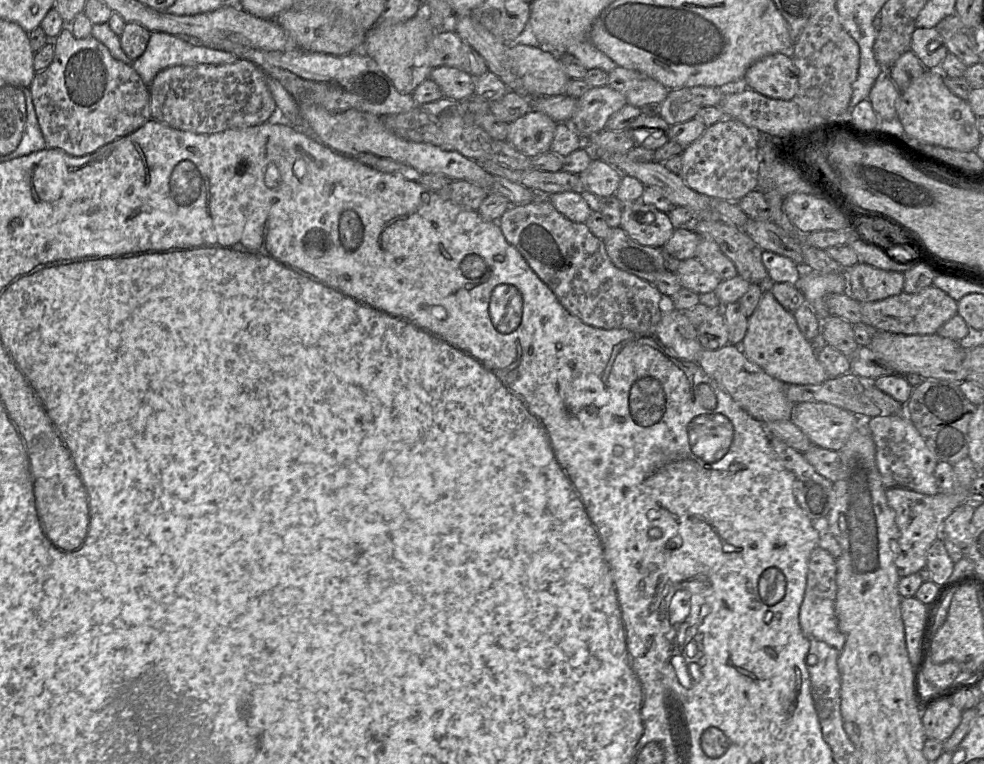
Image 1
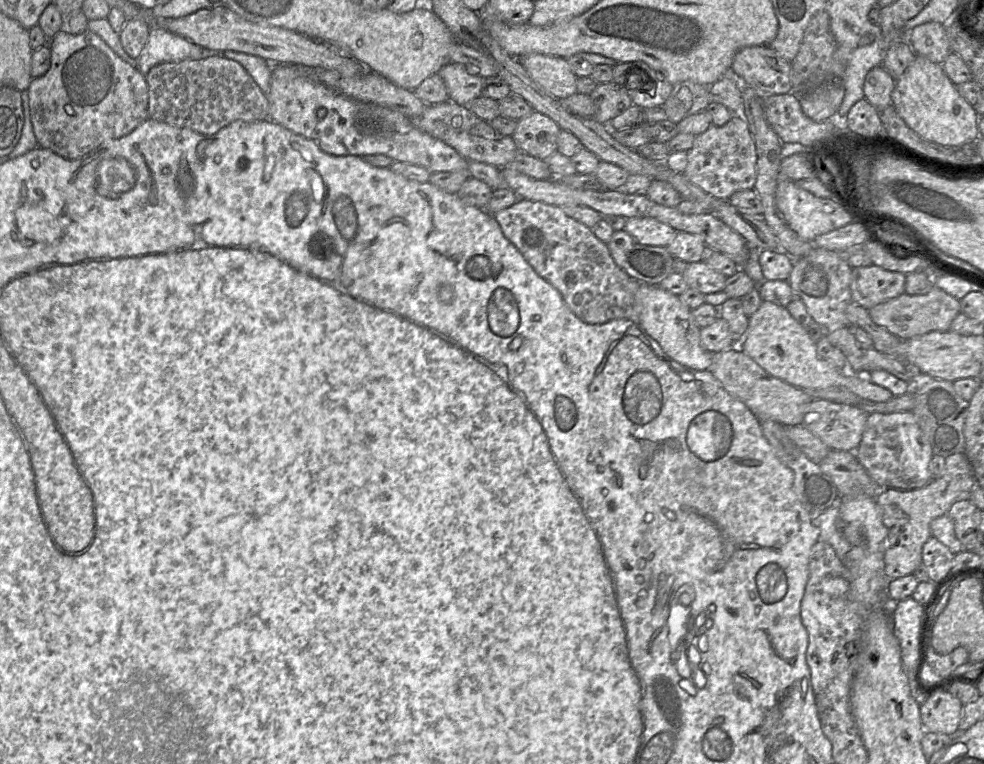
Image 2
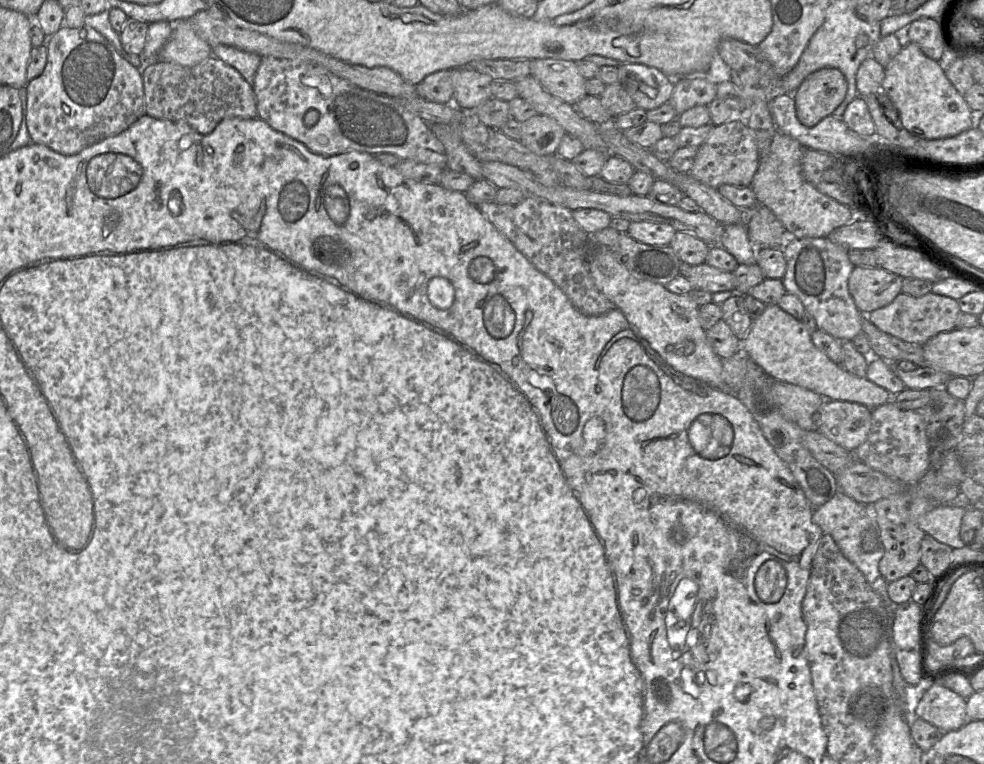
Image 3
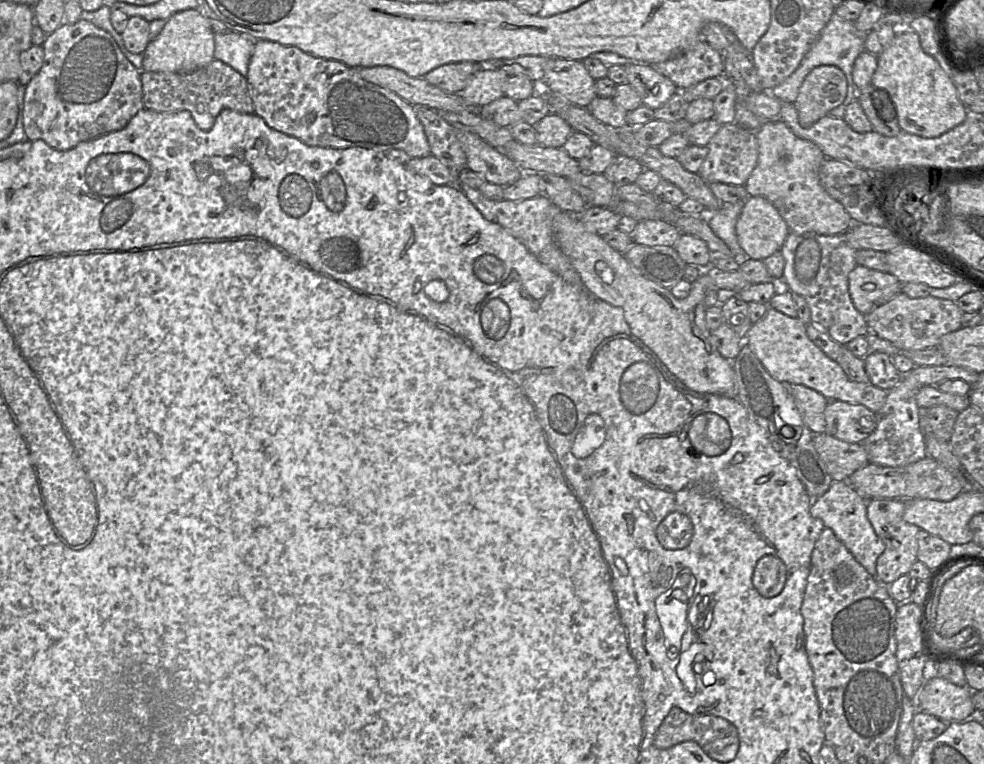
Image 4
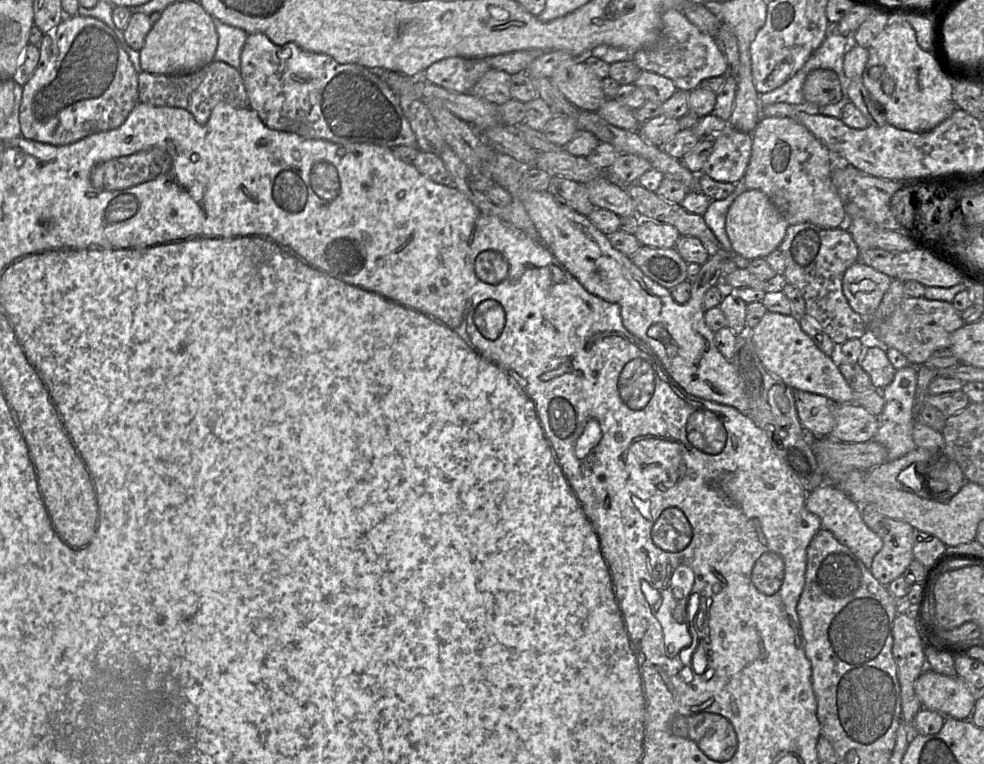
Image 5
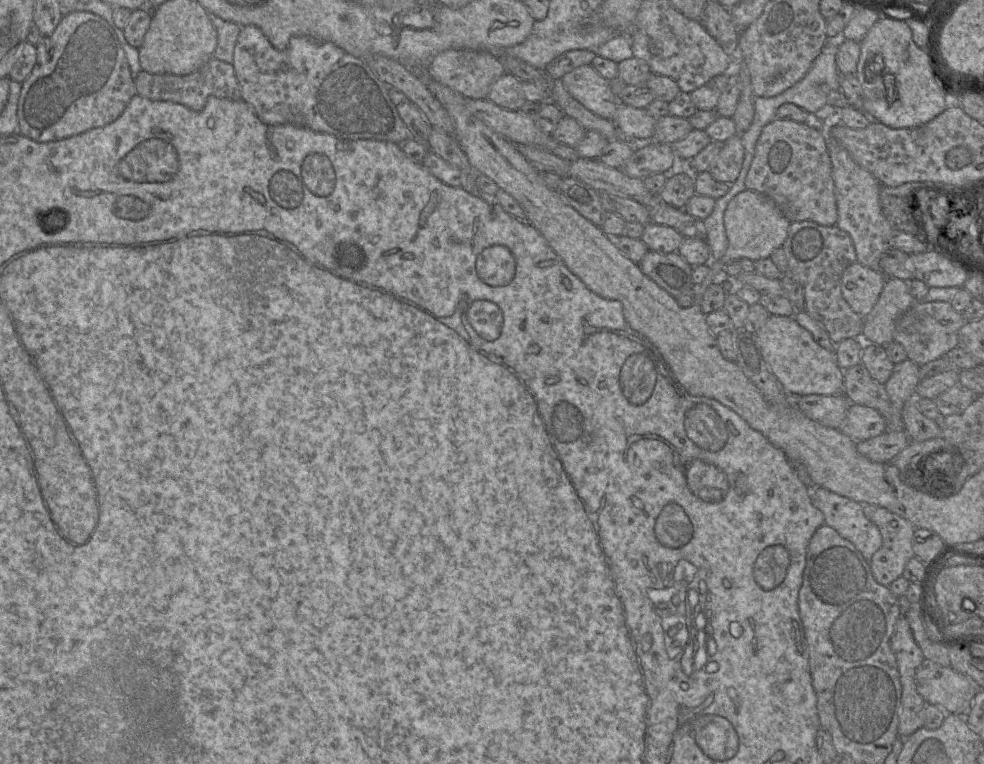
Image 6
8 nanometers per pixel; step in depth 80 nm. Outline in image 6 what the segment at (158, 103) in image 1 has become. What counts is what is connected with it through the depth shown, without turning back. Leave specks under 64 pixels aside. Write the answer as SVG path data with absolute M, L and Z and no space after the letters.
M211 58L197 71L188 75L152 74L141 70L136 79L137 94L156 101L171 101L201 111L209 96L241 100L241 90L232 63Z

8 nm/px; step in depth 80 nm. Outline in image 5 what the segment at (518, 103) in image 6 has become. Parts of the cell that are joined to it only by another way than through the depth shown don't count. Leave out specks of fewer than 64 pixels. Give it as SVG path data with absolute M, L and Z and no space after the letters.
M491 68L476 82L471 94L502 105L512 98L510 87L511 75L503 70Z

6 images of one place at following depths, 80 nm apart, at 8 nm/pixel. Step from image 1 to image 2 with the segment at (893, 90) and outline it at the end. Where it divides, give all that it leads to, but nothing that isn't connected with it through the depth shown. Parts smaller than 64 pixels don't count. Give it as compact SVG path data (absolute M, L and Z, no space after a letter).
M880 65L872 68L866 75L863 85L864 98L877 110L892 104L891 94L896 80Z

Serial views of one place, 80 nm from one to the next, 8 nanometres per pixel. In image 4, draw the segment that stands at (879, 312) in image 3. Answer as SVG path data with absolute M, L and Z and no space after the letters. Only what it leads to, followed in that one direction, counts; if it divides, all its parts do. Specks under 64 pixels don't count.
M903 292L866 315L869 332L890 341L901 350L921 350L939 346L941 338L962 327L963 312L956 302L932 296L910 298Z

